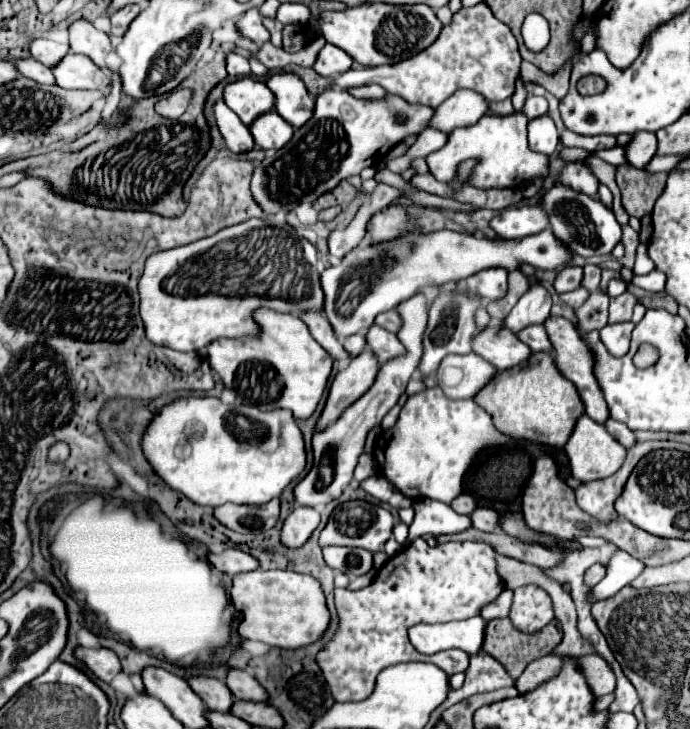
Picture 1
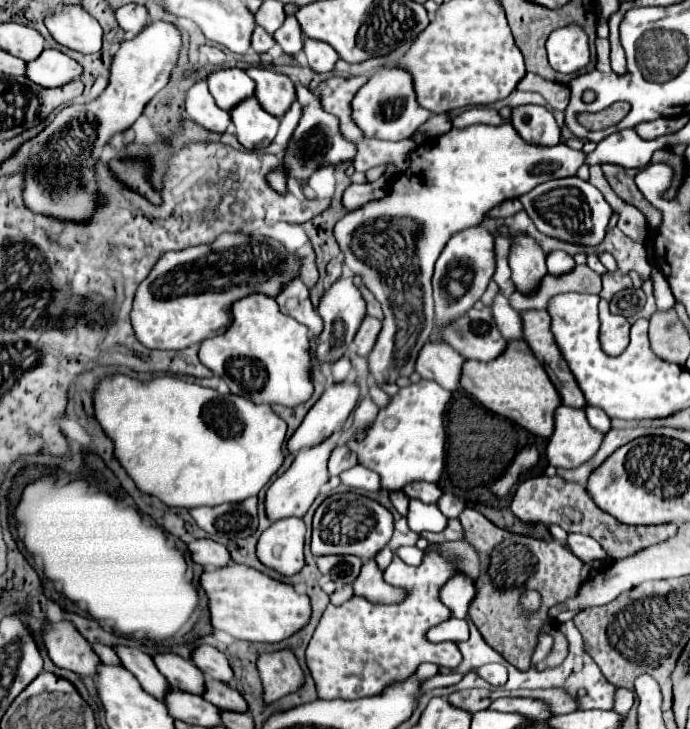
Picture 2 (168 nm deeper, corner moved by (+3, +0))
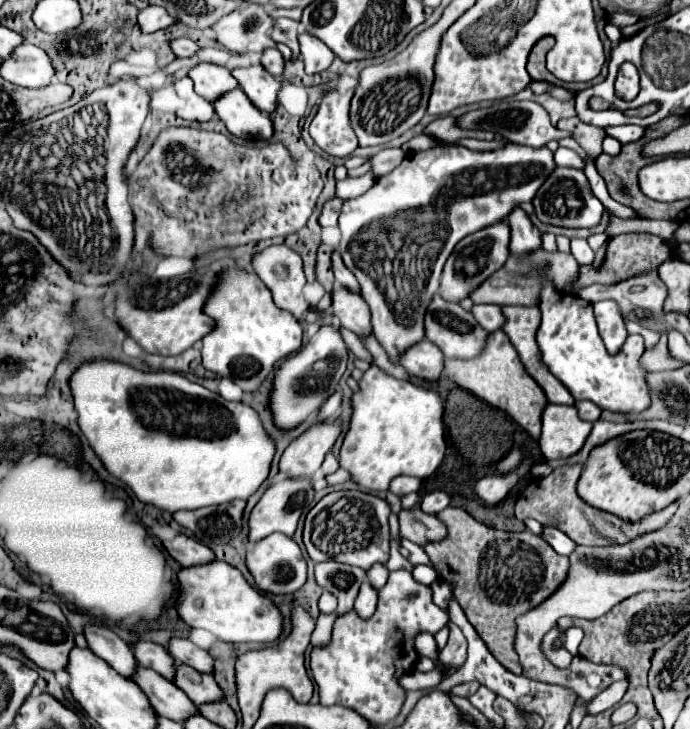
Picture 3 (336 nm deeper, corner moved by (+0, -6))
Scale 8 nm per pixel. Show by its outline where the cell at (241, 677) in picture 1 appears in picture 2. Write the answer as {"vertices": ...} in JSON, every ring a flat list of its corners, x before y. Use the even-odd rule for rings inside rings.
{"vertices":[[200,646,194,652,194,664,206,674,206,678,214,678,224,684,230,684,234,680,234,670,228,664,226,654,212,646]]}

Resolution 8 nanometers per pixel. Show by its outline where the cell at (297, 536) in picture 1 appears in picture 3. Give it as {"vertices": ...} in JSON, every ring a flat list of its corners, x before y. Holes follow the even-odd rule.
{"vertices":[[271,534,265,540,259,540,247,552,247,568,259,590,269,594,293,594,297,592,307,578,307,564,301,554,301,548,285,534]]}

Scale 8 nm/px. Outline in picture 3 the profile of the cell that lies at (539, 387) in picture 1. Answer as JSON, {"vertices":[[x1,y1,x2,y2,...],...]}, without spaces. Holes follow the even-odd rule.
{"vertices":[[495,330,489,332,485,348,479,356,471,360,445,360,443,374,453,380,457,386,469,390,471,394,479,396,481,400,489,402,491,406,507,412,521,428,525,428,533,438,541,434,541,408,547,404,545,394,537,388,535,380,529,378,525,368,521,368,521,360,517,360,517,352,505,332]]}

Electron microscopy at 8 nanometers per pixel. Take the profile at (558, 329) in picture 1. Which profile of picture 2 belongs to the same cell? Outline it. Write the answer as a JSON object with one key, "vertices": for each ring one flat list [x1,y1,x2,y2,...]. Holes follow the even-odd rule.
{"vertices":[[530,310,522,314,526,342,534,350,534,356,540,360,544,370,548,372,552,384,560,392,562,404,572,408,586,408,588,402,568,368,568,362,560,354,558,344,554,342,554,334,550,332,550,314,546,310]]}

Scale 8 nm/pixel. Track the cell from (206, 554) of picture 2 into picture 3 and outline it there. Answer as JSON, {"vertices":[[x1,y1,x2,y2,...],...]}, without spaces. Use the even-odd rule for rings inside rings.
{"vertices":[[177,534,171,542,163,542,163,548,165,548,165,550,169,552,169,556,173,556,183,568,207,564,207,562,213,560,213,552,211,552,205,544,193,540,193,538,189,538,189,536,185,536,185,534]]}

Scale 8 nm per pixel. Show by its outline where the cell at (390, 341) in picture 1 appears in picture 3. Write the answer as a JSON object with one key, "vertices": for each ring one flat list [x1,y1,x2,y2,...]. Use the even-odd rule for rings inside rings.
{"vertices":[[337,288,331,294,331,308,333,308,333,316,351,332,355,332,357,336,365,336,371,332,371,320,369,320,369,306,365,304,365,300,347,288]]}

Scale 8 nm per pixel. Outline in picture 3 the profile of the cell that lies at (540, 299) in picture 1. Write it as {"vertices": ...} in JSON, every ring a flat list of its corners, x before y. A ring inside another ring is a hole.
{"vertices":[[515,206,513,212,507,216,511,226,511,254,521,256,531,252,533,248,541,246,541,232,531,224,529,216,521,206]]}

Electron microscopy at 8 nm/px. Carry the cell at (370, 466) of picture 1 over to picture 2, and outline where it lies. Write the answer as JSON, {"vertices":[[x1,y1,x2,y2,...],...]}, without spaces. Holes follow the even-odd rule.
{"vertices":[[342,446,332,452,330,462,328,462,328,472,330,472,330,476,340,476,344,470,350,470,356,464,358,464,356,454,352,454,352,450,348,450,348,446]]}

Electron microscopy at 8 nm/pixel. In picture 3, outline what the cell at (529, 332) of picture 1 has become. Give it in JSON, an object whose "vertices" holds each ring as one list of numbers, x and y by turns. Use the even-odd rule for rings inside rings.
{"vertices":[[473,304,471,314,487,332,501,328,501,308,495,304]]}

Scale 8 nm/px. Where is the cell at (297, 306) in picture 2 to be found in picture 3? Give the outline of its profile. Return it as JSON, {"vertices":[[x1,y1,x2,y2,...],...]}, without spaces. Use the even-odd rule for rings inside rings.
{"vertices":[[277,244,253,254,251,264,255,274,269,286,273,302,279,308,289,310,295,318,301,318,301,314,309,308,303,298,305,274,301,256,285,244]]}

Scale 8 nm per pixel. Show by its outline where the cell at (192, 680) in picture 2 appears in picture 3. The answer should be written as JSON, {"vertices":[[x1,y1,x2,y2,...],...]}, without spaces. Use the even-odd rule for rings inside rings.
{"vertices":[[137,640,131,644,133,656,139,662,139,666,143,668,151,668,155,672,159,672,161,676,173,680,171,670,173,670,173,658,169,656,167,648,155,644,155,642,147,642,147,640]]}

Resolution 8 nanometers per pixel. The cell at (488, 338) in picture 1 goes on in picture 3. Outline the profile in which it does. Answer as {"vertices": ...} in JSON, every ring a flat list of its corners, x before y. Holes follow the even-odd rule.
{"vertices":[[435,294,425,312,425,338,437,344,445,358,473,358,481,352,481,346,487,340,487,332,459,304,447,302,439,294]]}

